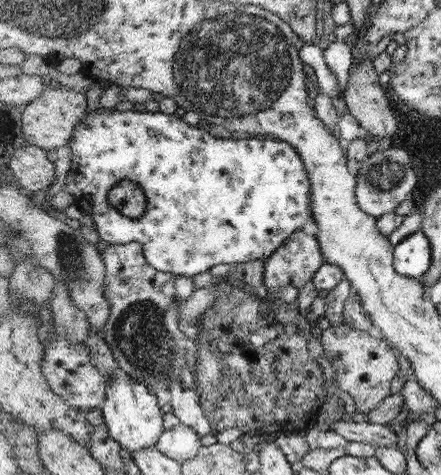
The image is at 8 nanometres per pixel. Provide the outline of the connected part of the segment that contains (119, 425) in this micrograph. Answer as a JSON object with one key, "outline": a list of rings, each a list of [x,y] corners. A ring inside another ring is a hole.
{"outline":[[[123,370],[111,379],[111,385],[107,390],[107,400],[102,410],[111,436],[117,439],[132,455],[149,449],[149,447],[157,447],[167,432],[164,429],[166,417],[164,417],[162,407],[158,405],[156,394],[147,384],[140,383],[138,379]]]}

